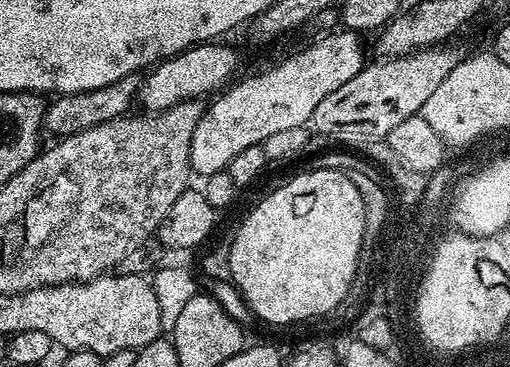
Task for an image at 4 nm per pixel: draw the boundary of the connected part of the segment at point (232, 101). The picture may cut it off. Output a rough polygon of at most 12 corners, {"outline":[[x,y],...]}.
{"outline":[[317,37],[206,107],[189,167],[206,178],[271,134],[306,127],[367,57]]}

